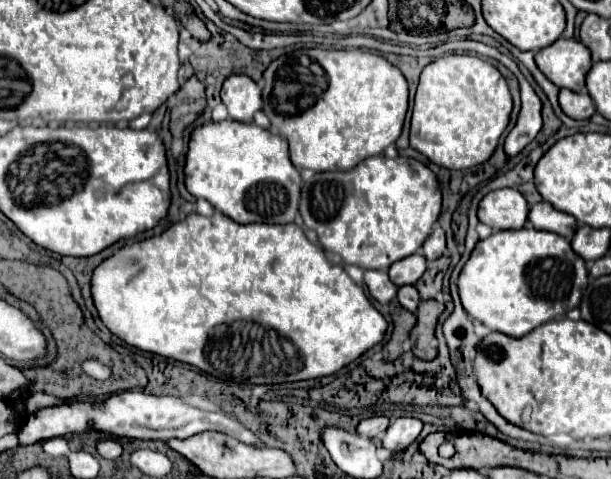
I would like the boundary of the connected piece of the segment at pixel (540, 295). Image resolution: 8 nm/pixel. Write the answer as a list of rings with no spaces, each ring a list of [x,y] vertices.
[[[516,229],[516,231],[496,231],[488,239],[478,241],[472,251],[468,263],[464,265],[458,277],[460,299],[468,315],[482,321],[488,329],[500,331],[510,337],[524,337],[538,325],[564,317],[570,309],[580,305],[584,287],[588,285],[588,269],[586,261],[574,253],[570,241],[560,239],[560,235],[552,235],[550,231],[538,229]]]

